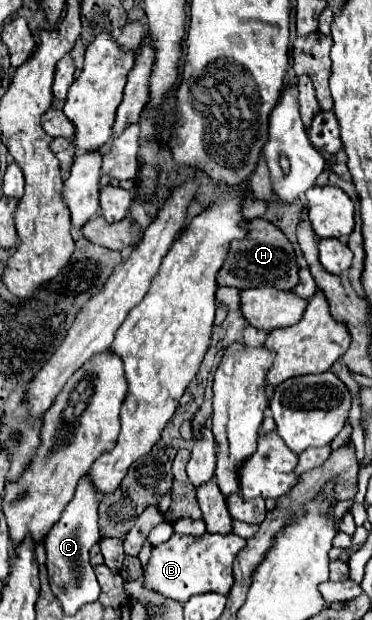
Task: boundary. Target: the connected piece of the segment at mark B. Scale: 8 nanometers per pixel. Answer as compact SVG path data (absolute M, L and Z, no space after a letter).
M173 534L167 542L153 546L151 558L143 568L143 586L181 604L195 594L227 594L233 584L233 560L243 546L245 540L235 534L205 534L201 538Z

